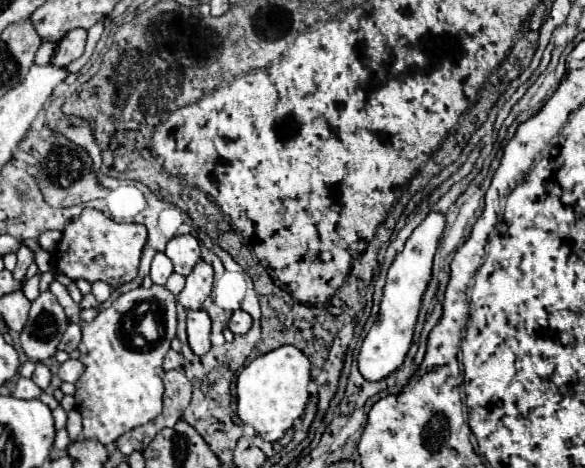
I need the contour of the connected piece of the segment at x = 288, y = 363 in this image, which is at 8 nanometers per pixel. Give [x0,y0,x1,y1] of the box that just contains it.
[237,345,309,441]

